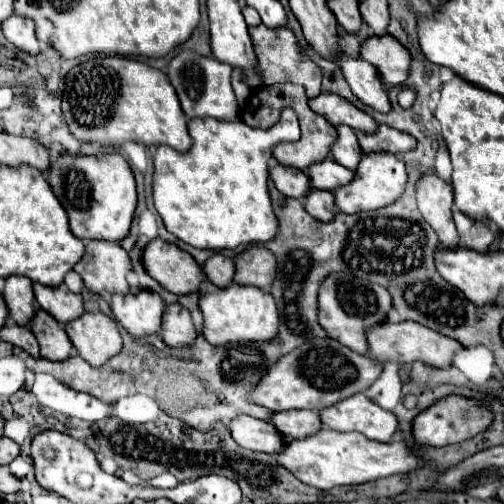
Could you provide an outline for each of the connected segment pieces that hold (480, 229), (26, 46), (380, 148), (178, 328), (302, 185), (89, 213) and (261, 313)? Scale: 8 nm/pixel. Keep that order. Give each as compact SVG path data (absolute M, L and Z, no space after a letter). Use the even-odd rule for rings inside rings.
M454 209L454 221L464 247L474 249L478 253L486 253L490 249L494 241L494 233L490 233L488 225L478 225L478 221L470 221L470 217L458 213L458 209Z
M12 15L10 19L4 21L2 31L4 31L4 37L12 45L16 45L20 51L24 51L28 55L38 55L40 53L40 45L38 45L36 33L34 33L34 21Z
M380 125L378 133L374 135L366 135L366 133L358 133L358 141L364 153L392 153L392 155L402 155L406 151L416 149L416 139L392 129L388 125Z
M182 305L166 307L166 317L164 317L160 337L168 347L176 347L176 349L192 347L198 333L190 319L190 311L184 309Z
M276 165L276 167L270 169L270 173L272 173L274 185L276 185L278 191L284 193L286 197L304 199L304 197L312 191L312 181L310 181L310 177L306 177L306 173L300 171L300 169Z
M116 153L104 157L64 155L60 161L52 161L48 181L56 197L64 205L70 217L70 229L78 239L82 239L84 243L88 241L120 243L124 237L128 237L138 205L138 193L134 173L122 155Z
M230 285L230 289L220 289L218 293L200 295L200 311L204 315L204 337L212 345L242 343L242 341L272 341L278 337L280 315L274 297L268 291L248 285Z

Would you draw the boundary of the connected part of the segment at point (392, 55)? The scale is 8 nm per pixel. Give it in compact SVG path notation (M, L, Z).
M368 37L360 49L360 57L372 63L378 69L386 87L402 85L408 77L412 57L398 39L386 37Z

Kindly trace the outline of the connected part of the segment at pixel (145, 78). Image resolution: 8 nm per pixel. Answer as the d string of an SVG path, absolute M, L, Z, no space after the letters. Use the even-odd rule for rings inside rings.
M98 57L70 69L62 93L62 113L70 133L80 143L120 147L136 141L146 147L168 145L178 153L186 153L192 145L188 119L168 77L146 63L126 57Z

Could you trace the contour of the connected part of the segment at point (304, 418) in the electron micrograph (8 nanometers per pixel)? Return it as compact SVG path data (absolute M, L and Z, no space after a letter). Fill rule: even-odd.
M282 411L272 415L270 423L290 439L306 439L322 429L322 421L316 411Z

